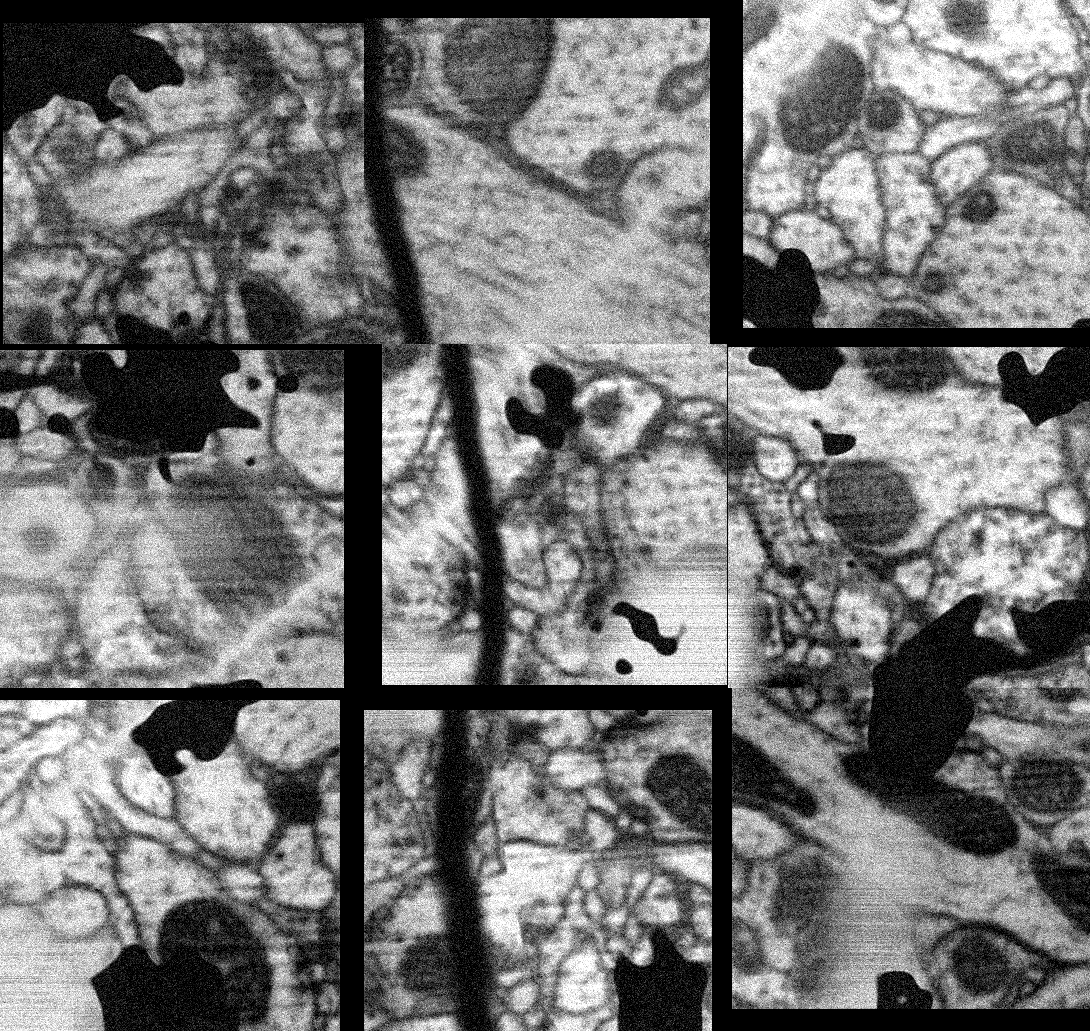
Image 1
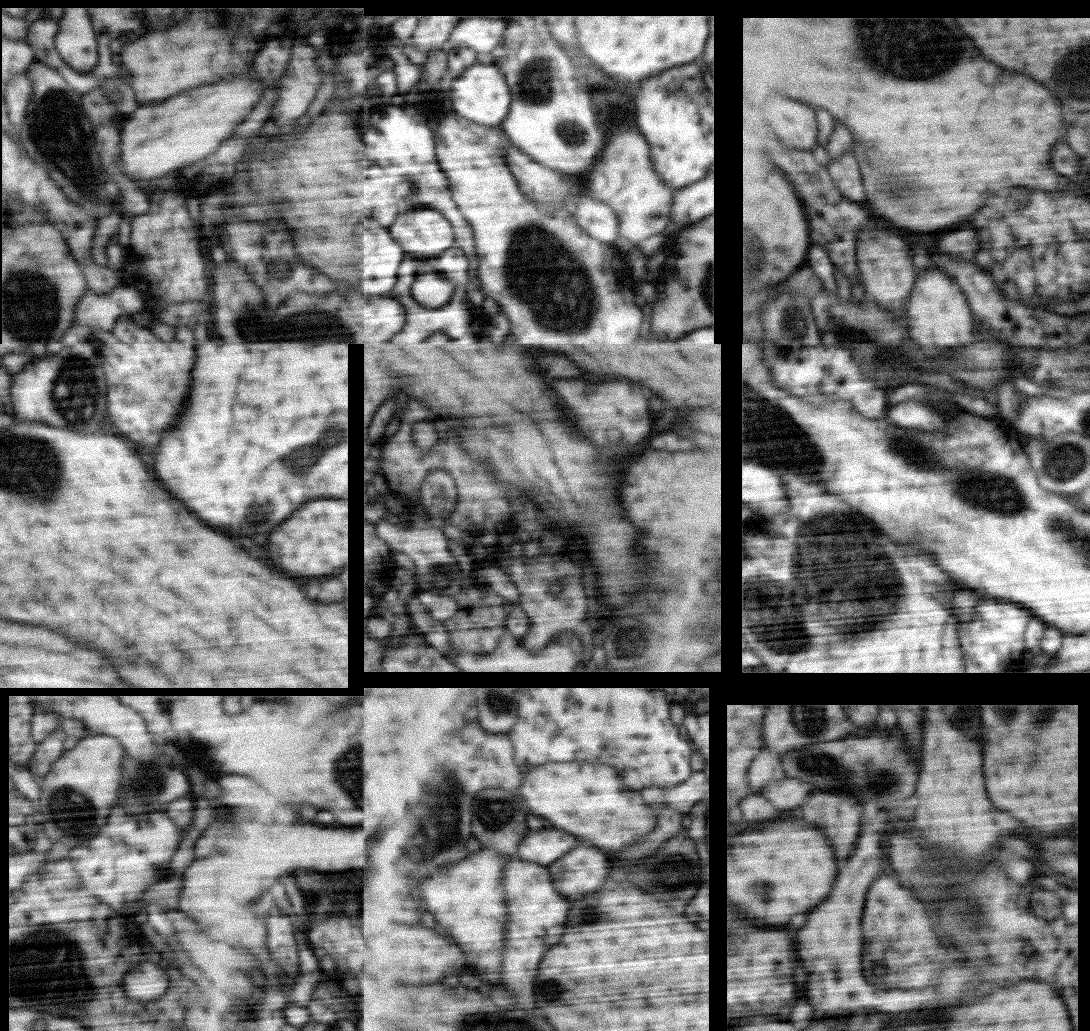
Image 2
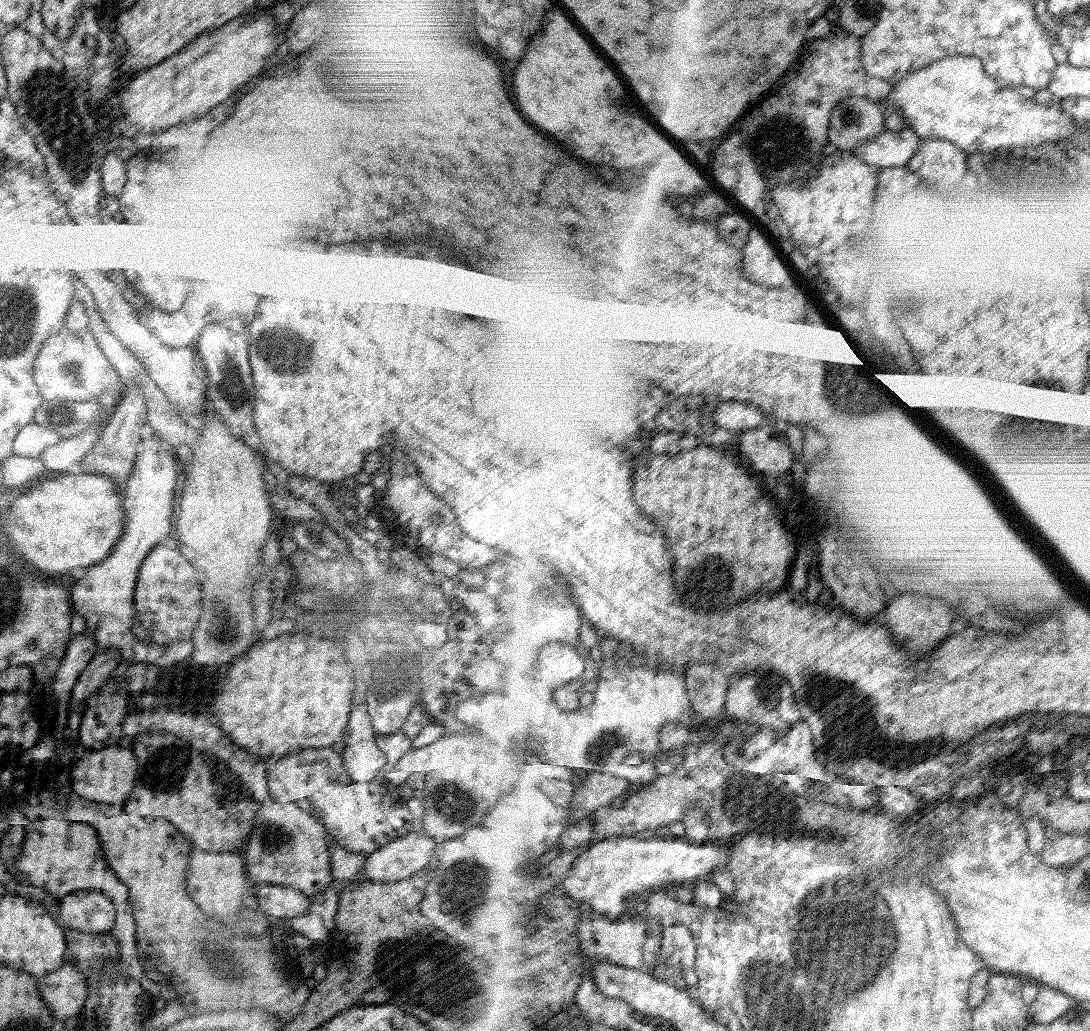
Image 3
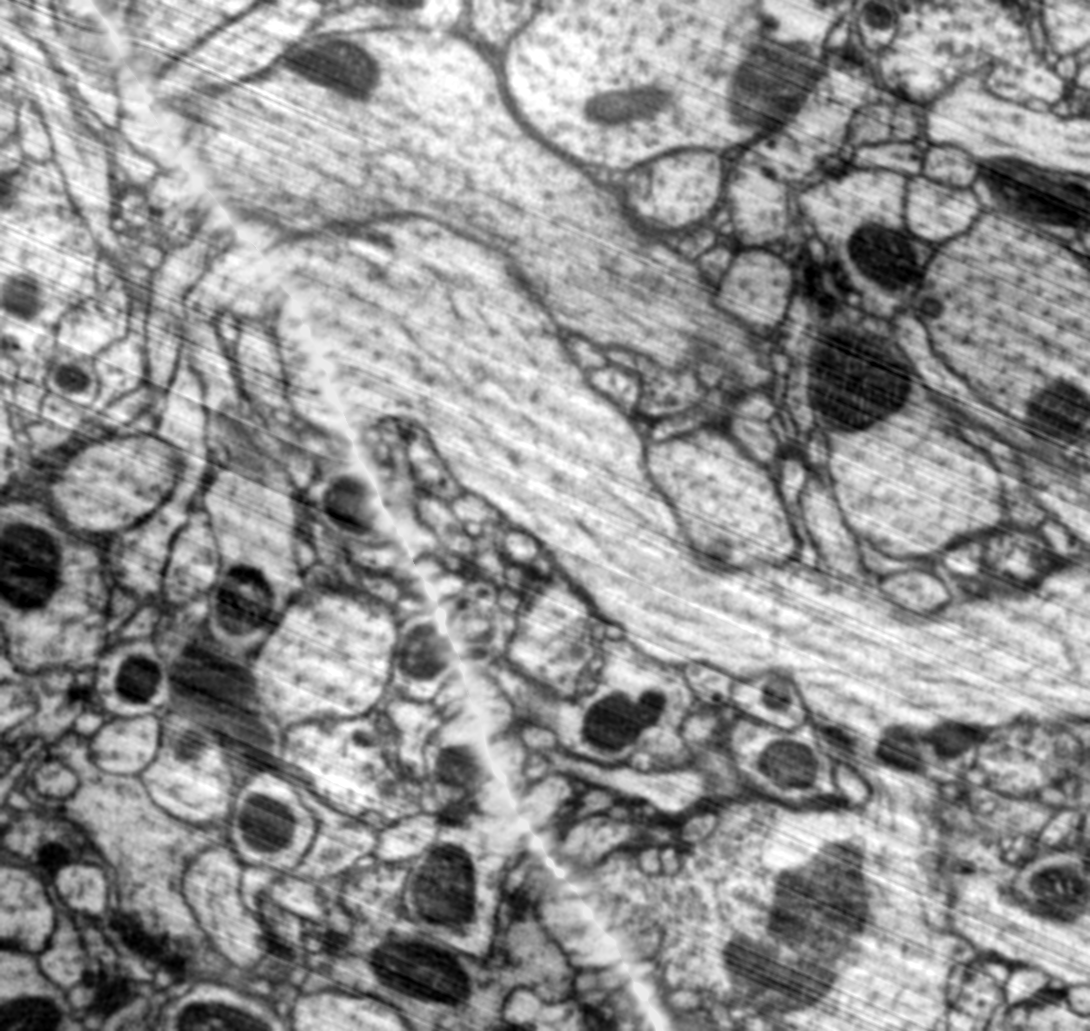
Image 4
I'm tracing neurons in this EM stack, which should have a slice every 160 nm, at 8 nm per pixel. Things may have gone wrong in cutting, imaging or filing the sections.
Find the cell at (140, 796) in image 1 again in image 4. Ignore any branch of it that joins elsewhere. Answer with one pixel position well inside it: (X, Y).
(125, 747)

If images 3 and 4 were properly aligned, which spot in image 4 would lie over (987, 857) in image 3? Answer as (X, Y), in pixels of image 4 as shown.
(959, 846)

